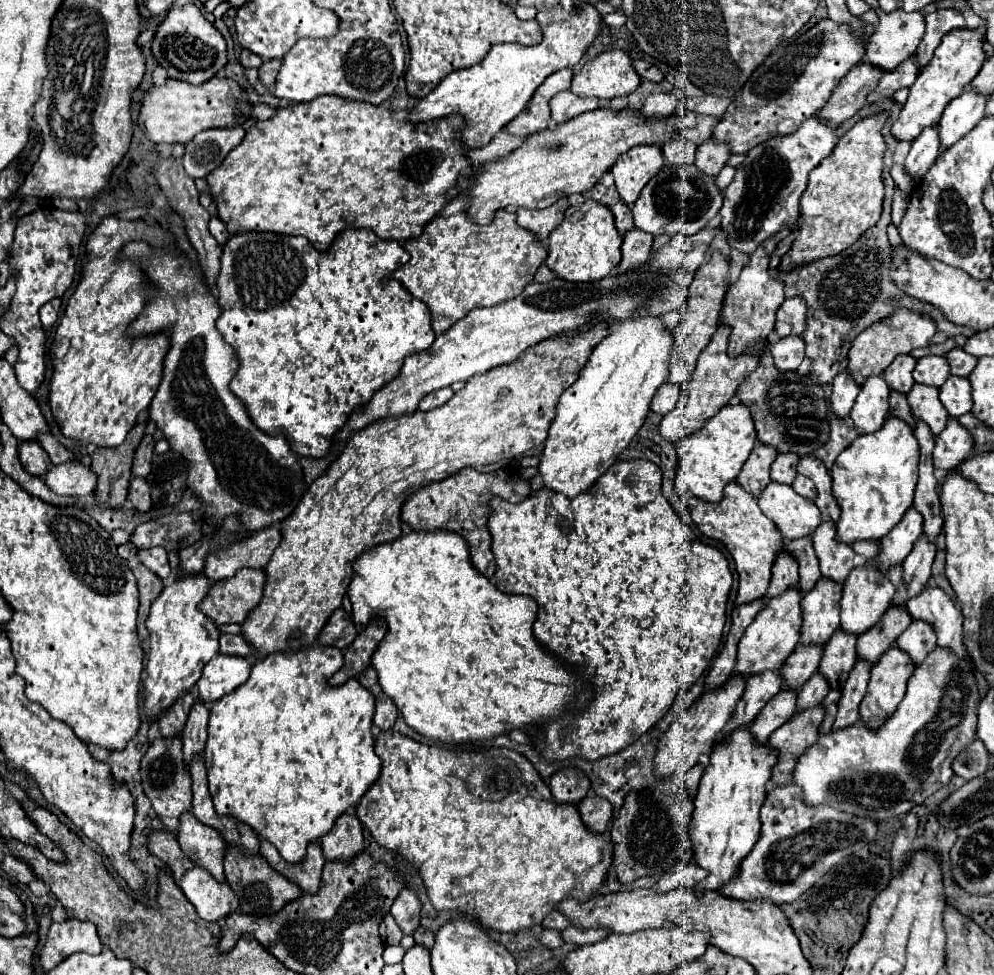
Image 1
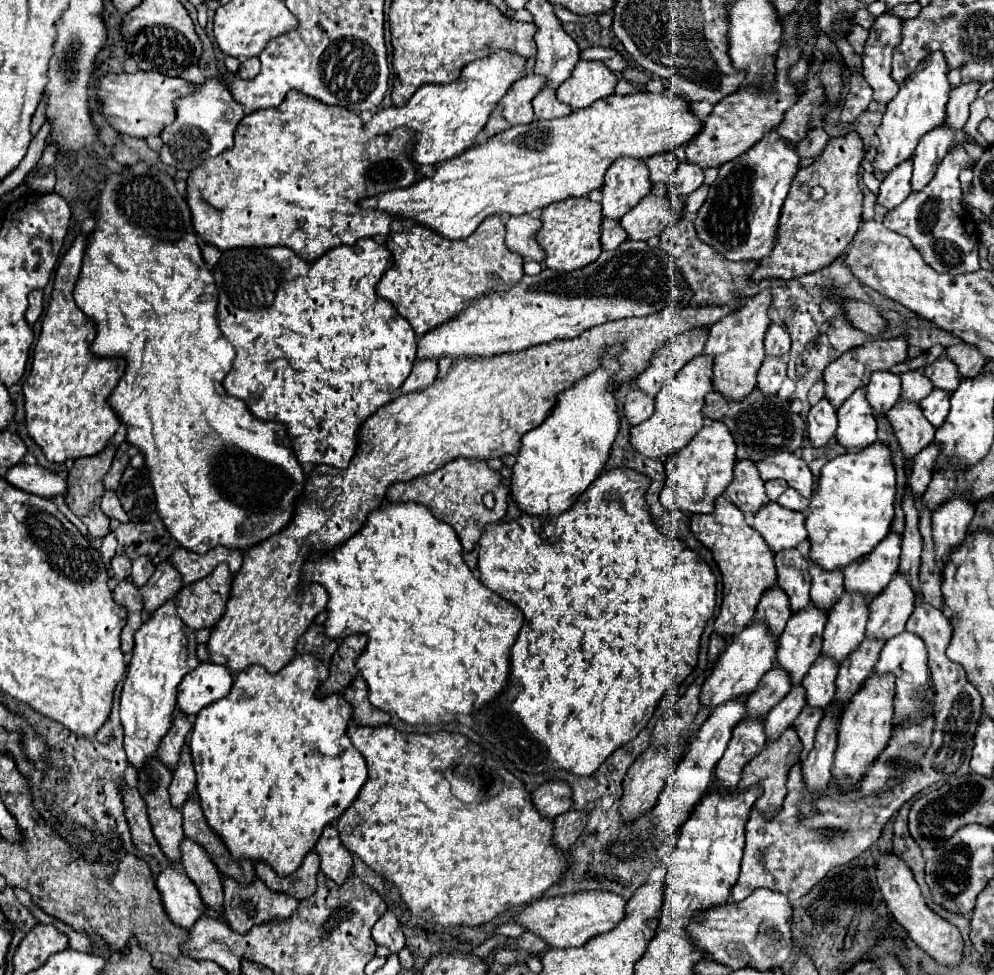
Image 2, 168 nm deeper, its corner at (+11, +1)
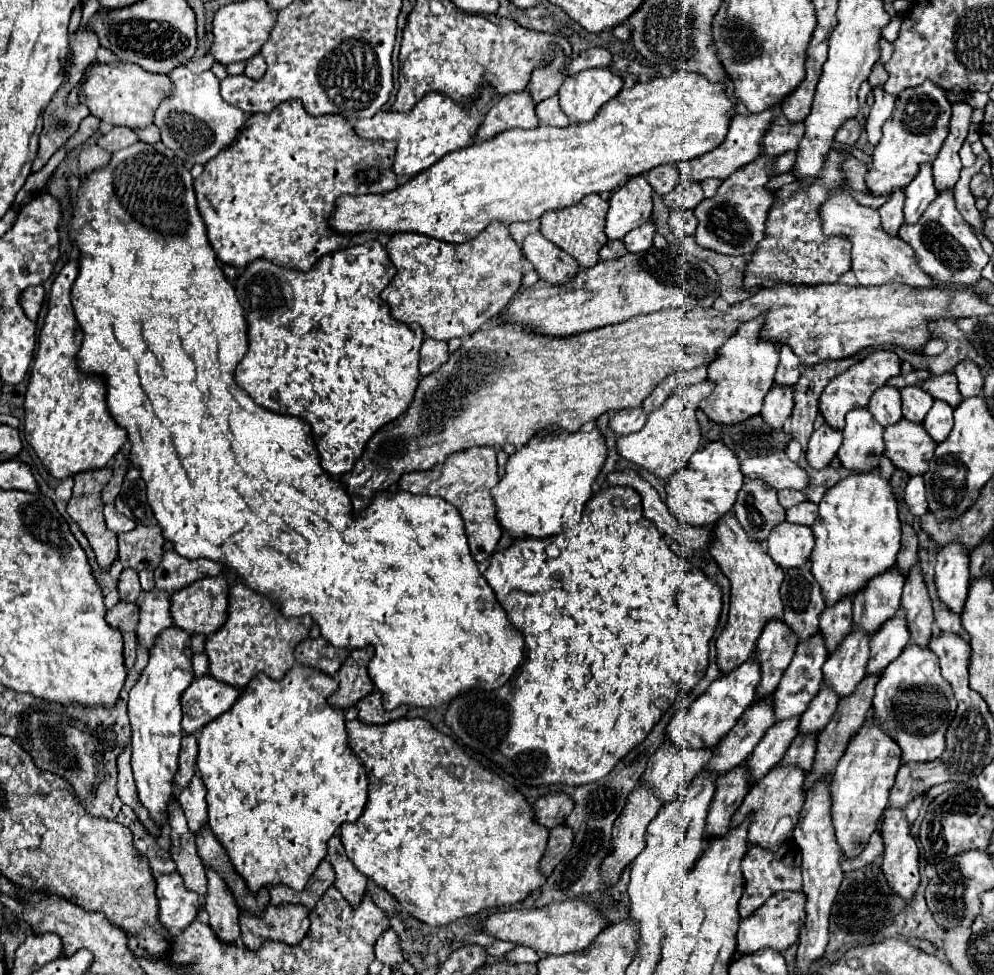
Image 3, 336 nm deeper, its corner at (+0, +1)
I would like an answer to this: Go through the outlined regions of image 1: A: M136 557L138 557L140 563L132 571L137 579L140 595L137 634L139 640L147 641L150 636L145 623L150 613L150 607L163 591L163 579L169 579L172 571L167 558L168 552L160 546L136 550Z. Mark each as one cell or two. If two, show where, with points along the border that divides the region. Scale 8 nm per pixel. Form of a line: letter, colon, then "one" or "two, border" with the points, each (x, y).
A: two, border (140, 562), (148, 566), (162, 580)

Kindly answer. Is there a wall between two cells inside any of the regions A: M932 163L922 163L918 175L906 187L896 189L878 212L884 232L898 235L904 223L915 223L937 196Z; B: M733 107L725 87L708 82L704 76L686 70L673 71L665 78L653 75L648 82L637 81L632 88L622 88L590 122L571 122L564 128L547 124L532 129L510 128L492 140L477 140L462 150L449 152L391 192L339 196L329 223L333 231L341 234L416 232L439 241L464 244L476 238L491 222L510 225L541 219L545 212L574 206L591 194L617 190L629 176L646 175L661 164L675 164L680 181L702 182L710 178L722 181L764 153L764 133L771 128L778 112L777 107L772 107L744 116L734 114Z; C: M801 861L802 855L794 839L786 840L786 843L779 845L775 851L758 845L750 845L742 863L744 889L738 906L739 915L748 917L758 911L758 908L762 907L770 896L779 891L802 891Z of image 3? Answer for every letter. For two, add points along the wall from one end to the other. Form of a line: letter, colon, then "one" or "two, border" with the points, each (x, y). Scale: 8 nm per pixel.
A: two, border (906, 187), (902, 210), (904, 222)
B: two, border (734, 114), (729, 120), (724, 137), (714, 148), (697, 157), (680, 161), (676, 165)
C: one

